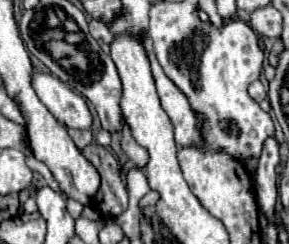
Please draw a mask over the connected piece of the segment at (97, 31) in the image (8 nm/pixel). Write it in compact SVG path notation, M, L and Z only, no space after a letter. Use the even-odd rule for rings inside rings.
M90 20L90 34L96 40L104 40L106 44L110 44L110 40L114 40L114 36L110 36L110 30L106 28L106 24L100 24L98 20Z

